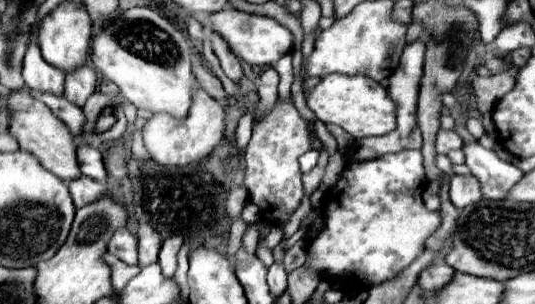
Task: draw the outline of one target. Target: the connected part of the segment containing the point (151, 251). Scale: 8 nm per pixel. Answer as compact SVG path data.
M139 221L137 229L137 239L139 239L139 265L149 265L157 261L159 249L161 249L161 237L159 233L149 225Z

